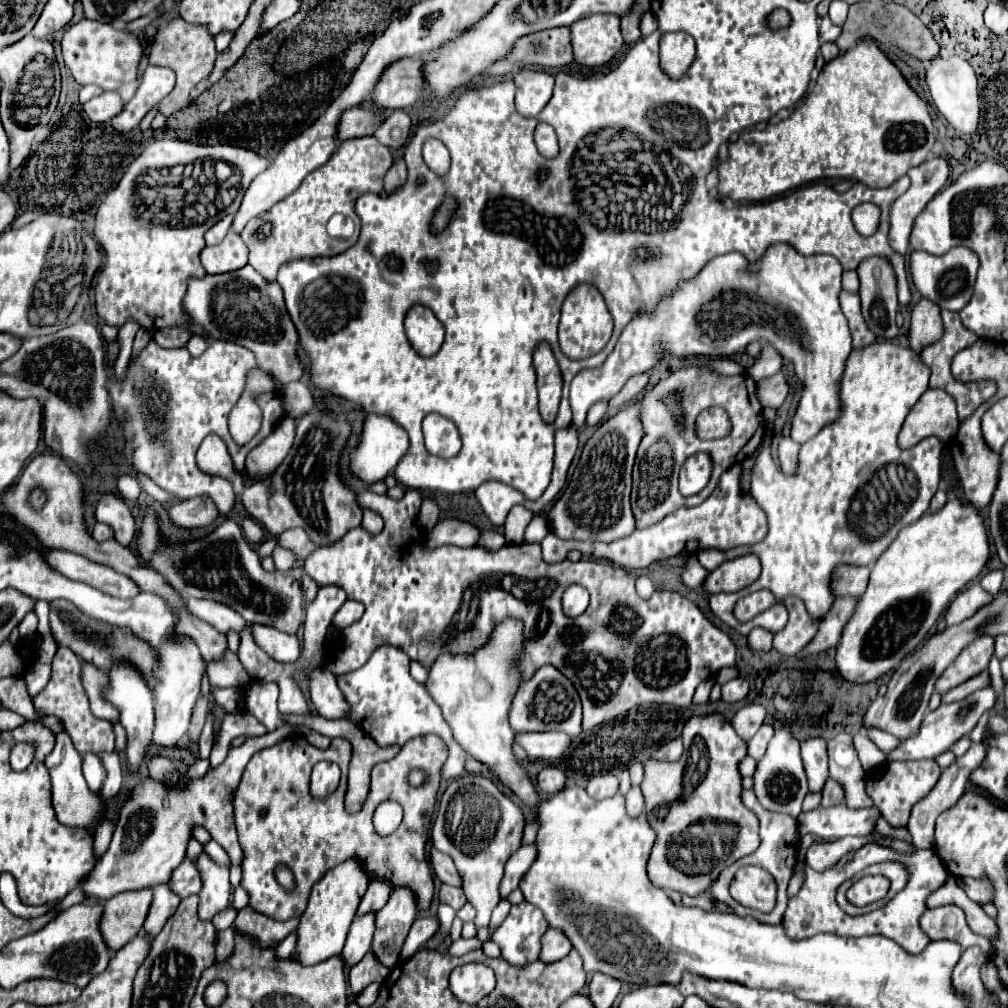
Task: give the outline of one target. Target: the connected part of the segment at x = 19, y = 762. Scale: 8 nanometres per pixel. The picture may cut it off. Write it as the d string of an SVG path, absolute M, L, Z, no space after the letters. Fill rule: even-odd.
M19 742L19 744L15 744L13 750L11 750L11 758L9 758L11 760L11 768L17 770L17 772L25 770L31 764L33 754L35 754L35 746L31 742Z

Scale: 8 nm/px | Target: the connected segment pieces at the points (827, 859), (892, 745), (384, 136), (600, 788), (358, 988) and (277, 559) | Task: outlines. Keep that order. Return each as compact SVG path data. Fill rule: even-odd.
M839 838L839 842L813 842L805 854L807 864L813 870L827 870L835 866L835 862L847 852L859 850L859 846L869 844L871 838Z
M869 730L869 734L867 734L885 754L887 752L891 752L891 750L895 750L897 746L899 746L899 738L895 738L895 736L891 736L891 734L883 734L883 730Z
M393 110L383 122L381 126L375 130L375 138L387 146L387 148L393 148L393 150L399 150L407 144L409 140L409 134L411 134L411 116L405 112L405 110Z
M611 772L593 776L587 784L587 794L595 800L611 798L617 794L617 790L619 790L619 778L617 778L617 774L611 774Z
M367 952L363 956L363 960L349 970L349 988L351 988L353 996L359 996L369 984L373 984L373 982L381 984L387 976L389 976L389 970L383 970L383 966L379 966L379 962L375 962L375 956L371 952Z
M276 546L271 557L277 570L281 570L281 572L283 572L283 570L291 570L291 566L293 566L293 556L291 556L288 548Z

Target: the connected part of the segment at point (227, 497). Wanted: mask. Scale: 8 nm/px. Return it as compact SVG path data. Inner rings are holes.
M151 340L141 356L129 364L129 374L123 384L115 378L107 380L107 390L115 412L119 418L125 416L125 436L131 436L135 444L135 468L179 500L205 496L215 502L221 514L229 514L235 506L231 482L201 472L195 462L195 454L207 434L217 434L227 444L235 468L243 470L247 454L259 446L285 418L283 402L275 392L259 394L257 404L263 410L261 430L245 446L237 446L231 440L227 432L227 418L245 388L245 376L251 368L257 368L255 356L251 350L235 342L215 340L199 358L193 358L187 348L161 348L155 340Z

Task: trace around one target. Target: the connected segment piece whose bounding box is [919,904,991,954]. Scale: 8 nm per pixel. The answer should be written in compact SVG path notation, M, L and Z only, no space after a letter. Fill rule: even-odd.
M953 904L925 910L923 916L919 918L921 930L931 938L931 940L955 940L963 948L969 946L979 946L985 954L989 954L991 944L983 938L971 932L971 928L965 922L965 914L961 908Z

